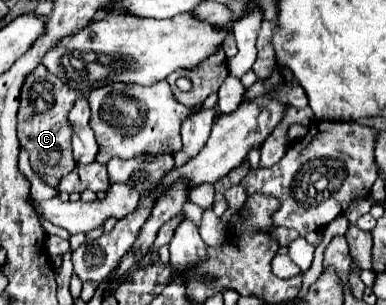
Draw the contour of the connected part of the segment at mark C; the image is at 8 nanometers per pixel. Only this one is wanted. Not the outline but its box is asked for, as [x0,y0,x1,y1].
[18,66,84,178]

